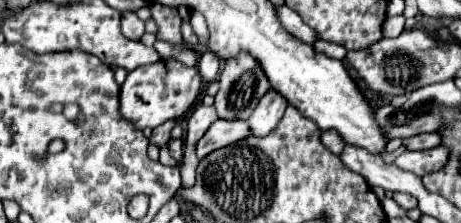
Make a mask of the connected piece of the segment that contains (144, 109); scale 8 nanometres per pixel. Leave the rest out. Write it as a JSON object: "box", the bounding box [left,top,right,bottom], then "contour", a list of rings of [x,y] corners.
{"box":[120,60,202,128],"contour":[[[158,60],[154,64],[132,70],[120,86],[120,116],[130,120],[134,128],[156,128],[170,118],[180,118],[190,110],[200,94],[202,78],[196,68],[184,66],[180,60]]]}

